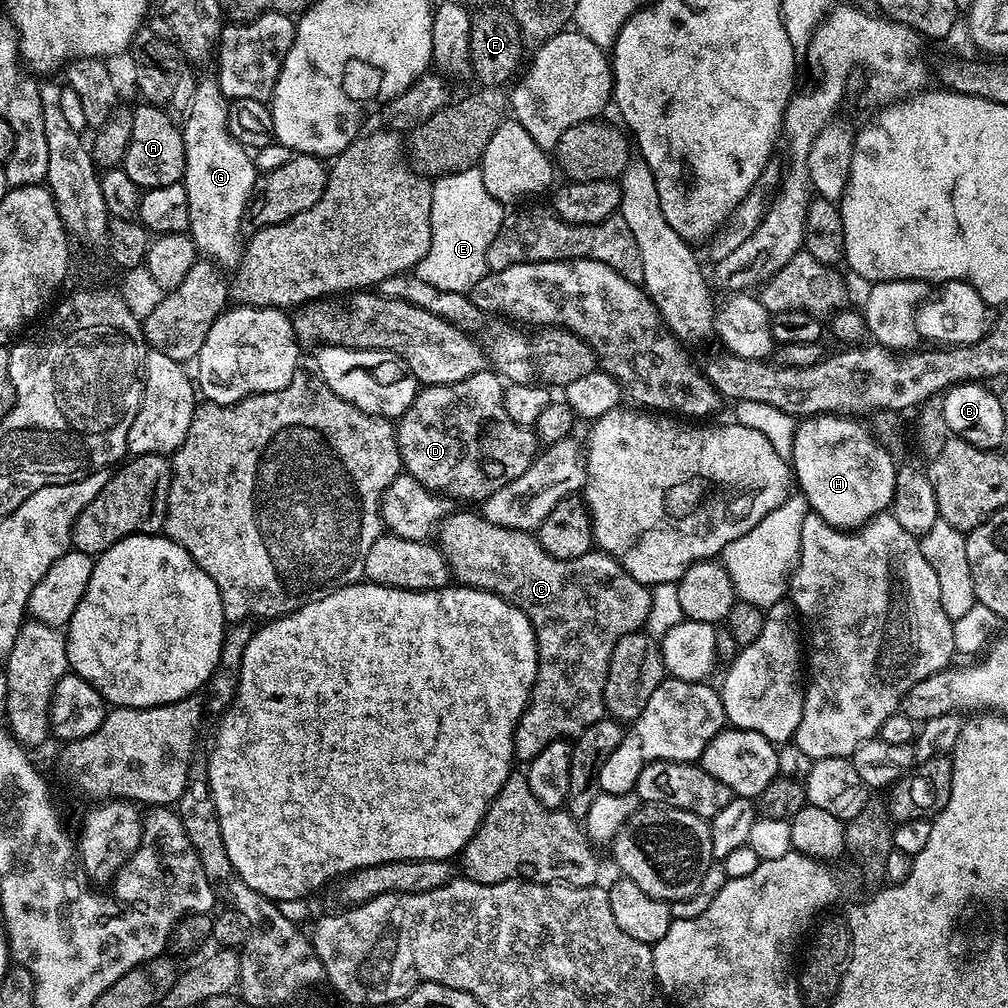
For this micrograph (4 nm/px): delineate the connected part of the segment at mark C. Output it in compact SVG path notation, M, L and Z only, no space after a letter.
M479 511L445 515L438 525L439 536L438 547L448 563L451 579L457 585L480 588L501 596L526 614L536 632L536 681L512 736L515 759L531 762L546 750L546 746L550 746L550 742L580 736L594 726L594 722L605 719L603 690L611 652L624 635L643 629L652 601L649 585L635 580L613 556L599 550L582 554L582 558L554 558L542 550L533 533L494 526L494 522L485 520Z

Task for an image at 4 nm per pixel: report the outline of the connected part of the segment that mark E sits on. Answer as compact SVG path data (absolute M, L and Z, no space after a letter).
M479 167L435 177L432 180L430 250L417 262L414 275L422 278L422 282L430 282L439 292L471 293L472 287L489 273L486 250L502 226L505 211L505 205L486 190Z

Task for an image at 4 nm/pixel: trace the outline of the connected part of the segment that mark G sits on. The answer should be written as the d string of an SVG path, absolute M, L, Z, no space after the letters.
M215 79L204 80L192 92L192 109L188 121L183 121L184 179L189 199L189 229L197 249L220 266L235 265L242 255L236 239L242 236L244 211L256 185L256 161L230 134L228 129L228 97L222 94Z

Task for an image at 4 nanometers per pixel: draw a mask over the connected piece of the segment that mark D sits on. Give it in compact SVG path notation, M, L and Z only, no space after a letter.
M483 370L472 374L468 378L454 382L450 385L434 385L432 387L421 387L416 393L414 402L404 415L399 417L398 423L395 425L396 441L398 442L398 450L400 451L400 463L403 471L409 476L413 476L418 482L422 482L422 486L429 488L434 494L441 497L449 498L453 496L456 500L476 500L483 502L490 494L494 494L494 490L502 490L502 486L506 486L506 482L514 482L514 478L518 478L518 474L522 474L532 464L538 455L538 441L536 433L532 428L523 428L518 426L510 418L510 414L506 414L506 406L504 405L504 389L501 377L497 376L491 370Z

